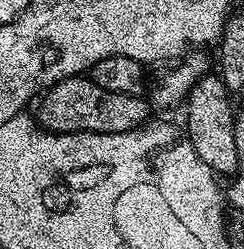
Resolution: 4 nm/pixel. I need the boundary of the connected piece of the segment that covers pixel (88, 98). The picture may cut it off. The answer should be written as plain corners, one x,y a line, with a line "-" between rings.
74,75
71,79
62,79
54,84
41,96
38,105
36,122
39,128
55,135
67,135
73,131
92,133
131,131
143,126
151,118
150,111
152,112
151,104
142,95
108,93
108,89
100,89
100,85
82,75

